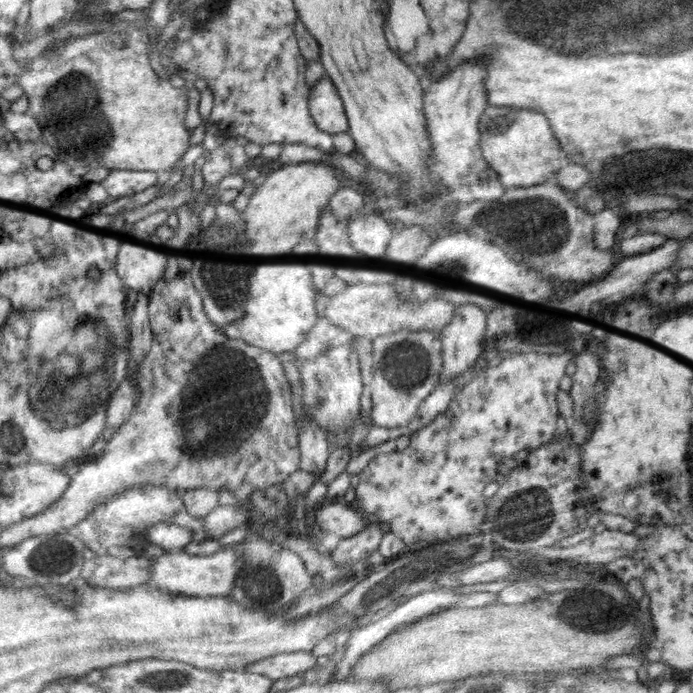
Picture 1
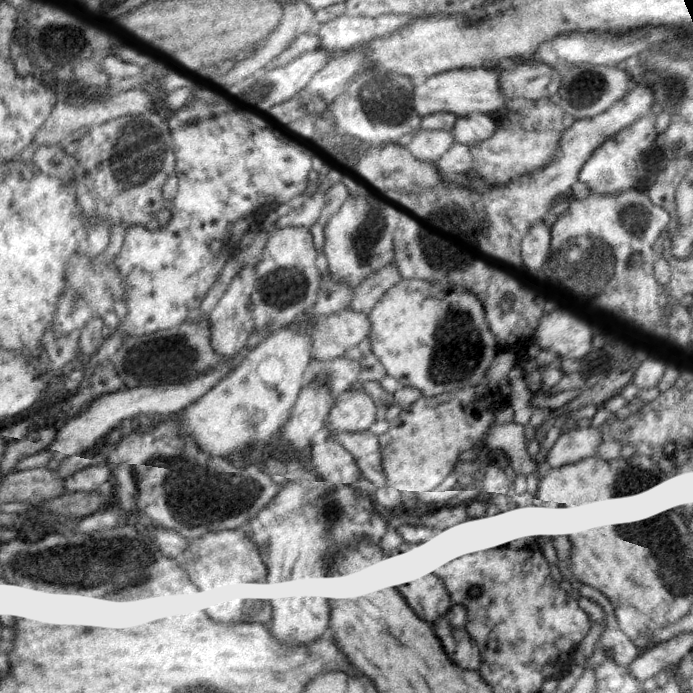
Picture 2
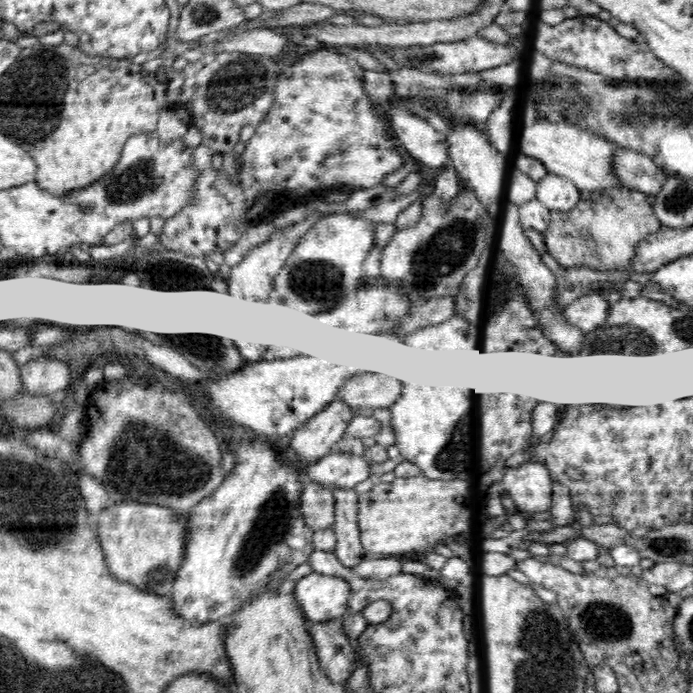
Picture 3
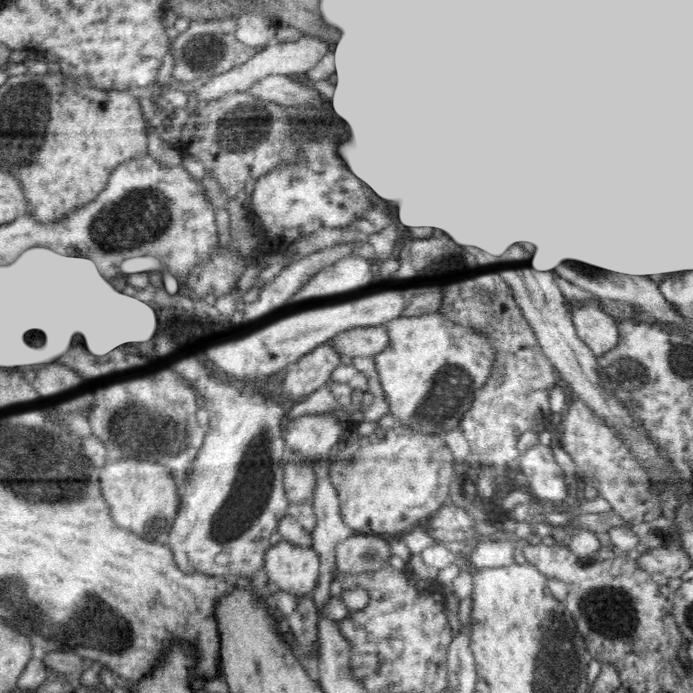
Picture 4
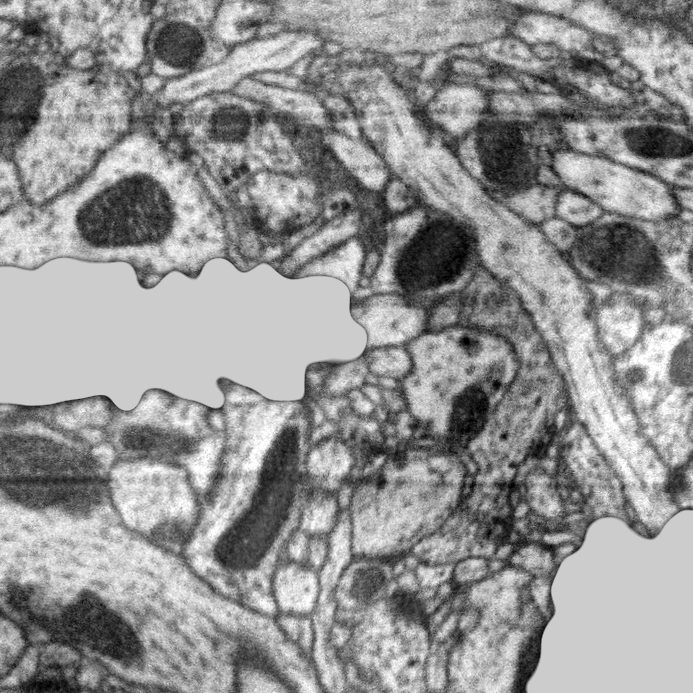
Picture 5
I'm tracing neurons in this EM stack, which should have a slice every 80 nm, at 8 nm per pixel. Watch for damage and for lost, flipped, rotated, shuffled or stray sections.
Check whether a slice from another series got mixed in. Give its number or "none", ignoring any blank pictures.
none

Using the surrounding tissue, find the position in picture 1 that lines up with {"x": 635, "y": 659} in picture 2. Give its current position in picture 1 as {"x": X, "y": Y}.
{"x": 135, "y": 5}

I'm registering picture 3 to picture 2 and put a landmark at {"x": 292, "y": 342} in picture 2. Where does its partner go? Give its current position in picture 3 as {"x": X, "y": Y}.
{"x": 311, "y": 376}

